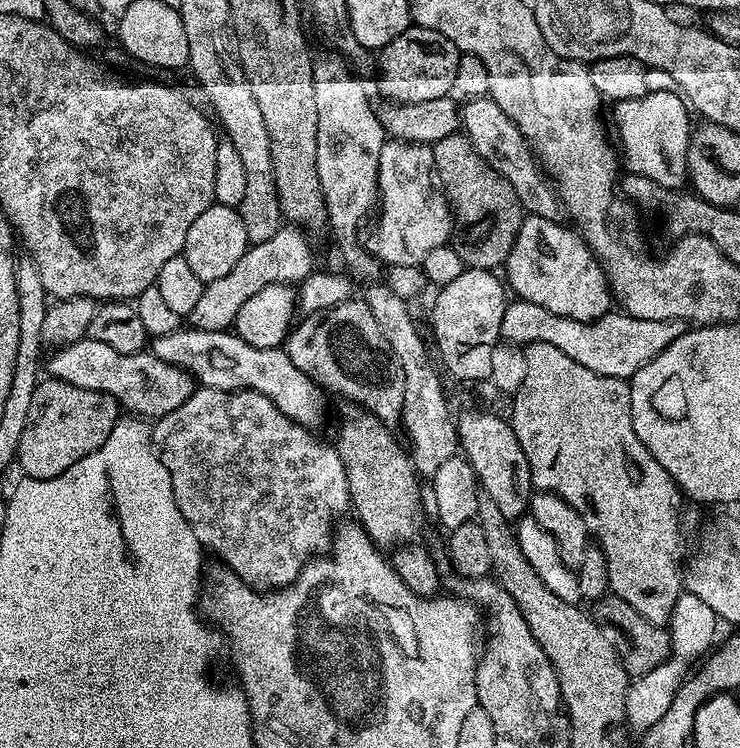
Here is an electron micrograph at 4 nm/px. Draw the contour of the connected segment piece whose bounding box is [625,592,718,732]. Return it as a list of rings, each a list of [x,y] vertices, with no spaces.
[[[687,592],[680,596],[668,623],[672,655],[648,675],[637,677],[628,687],[625,723],[630,728],[632,726],[638,732],[648,731],[666,714],[666,711],[670,710],[678,690],[690,674],[690,664],[707,655],[715,645],[716,624],[718,625],[718,617],[706,602]]]

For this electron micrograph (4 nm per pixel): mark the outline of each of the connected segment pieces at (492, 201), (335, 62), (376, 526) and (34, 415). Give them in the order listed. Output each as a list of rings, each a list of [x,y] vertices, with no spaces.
[[[463,134],[447,136],[431,145],[434,175],[452,210],[454,227],[450,246],[470,268],[496,270],[507,265],[508,255],[518,238],[518,230],[526,215],[514,186],[498,170],[494,170],[478,154]]]
[[[339,55],[324,56],[312,65],[314,74],[314,102],[318,102],[318,182],[328,211],[327,227],[348,263],[353,277],[372,276],[378,261],[367,247],[360,245],[356,235],[360,223],[371,208],[378,204],[378,158],[386,142],[384,127],[377,111],[368,101],[368,92],[353,69]]]
[[[356,410],[356,413],[352,416],[352,421],[349,422],[348,425],[344,428],[344,441],[341,444],[338,444],[338,451],[340,453],[340,457],[344,459],[344,469],[348,471],[348,493],[352,495],[352,503],[351,507],[356,508],[356,516],[355,519],[358,521],[361,528],[366,530],[366,534],[374,543],[376,543],[376,547],[381,550],[395,550],[401,546],[411,545],[413,542],[419,541],[416,540],[420,536],[420,484],[421,481],[418,479],[418,473],[412,463],[412,457],[409,455],[407,451],[404,452],[400,449],[400,444],[395,440],[394,437],[391,436],[389,427],[384,425],[381,420],[377,418],[377,416],[370,416],[367,412],[363,410]]]
[[[41,379],[34,390],[34,398],[30,401],[30,414],[26,414],[22,442],[18,442],[16,451],[16,460],[21,470],[24,471],[23,475],[30,480],[49,480],[55,476],[61,476],[67,468],[74,466],[94,450],[98,450],[98,446],[102,446],[102,442],[110,438],[110,430],[114,430],[121,416],[121,406],[114,398],[110,398],[110,394],[82,390],[78,386],[70,386],[61,380]]]

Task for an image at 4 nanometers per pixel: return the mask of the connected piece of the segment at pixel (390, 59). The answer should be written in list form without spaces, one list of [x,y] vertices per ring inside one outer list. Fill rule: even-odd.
[[[409,26],[398,38],[391,40],[386,47],[379,49],[380,56],[380,92],[385,101],[394,104],[414,104],[430,102],[434,98],[442,98],[451,93],[454,86],[454,73],[458,70],[458,62],[462,53],[450,42],[450,38],[442,38],[438,30]]]

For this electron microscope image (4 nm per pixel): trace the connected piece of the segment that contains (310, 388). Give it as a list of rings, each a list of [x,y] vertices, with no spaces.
[[[184,326],[173,334],[153,337],[150,351],[160,361],[183,369],[203,387],[227,392],[257,392],[270,398],[286,418],[303,428],[316,430],[324,420],[325,393],[290,362],[283,347],[255,348],[228,330],[208,331]]]

